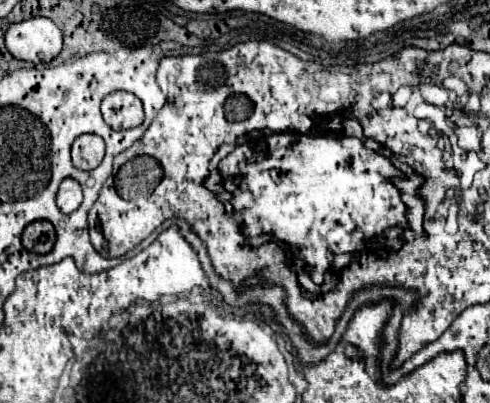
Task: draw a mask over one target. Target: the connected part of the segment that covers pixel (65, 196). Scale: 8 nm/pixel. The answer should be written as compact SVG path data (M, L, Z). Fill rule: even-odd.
M68 177L60 183L58 189L58 207L62 209L62 213L72 213L80 207L82 203L82 187L76 179Z

